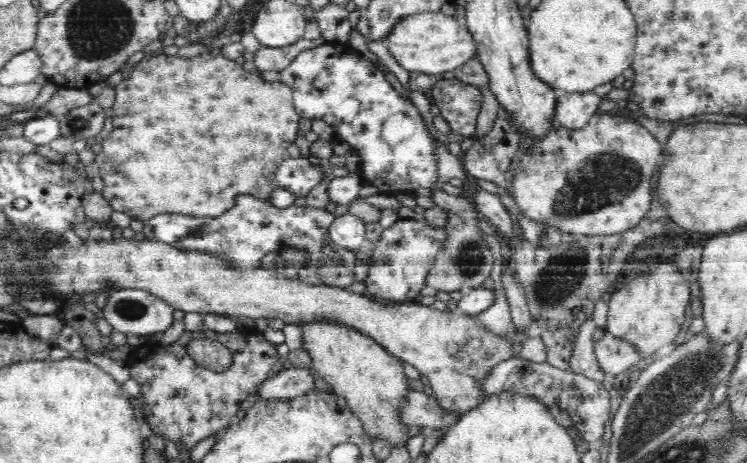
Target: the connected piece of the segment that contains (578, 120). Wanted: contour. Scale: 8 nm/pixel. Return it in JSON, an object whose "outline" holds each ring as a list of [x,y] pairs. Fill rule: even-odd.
{"outline":[[[564,89],[556,91],[558,100],[554,110],[555,119],[570,129],[580,129],[586,125],[603,101],[602,97],[593,91],[582,93],[569,93]]]}

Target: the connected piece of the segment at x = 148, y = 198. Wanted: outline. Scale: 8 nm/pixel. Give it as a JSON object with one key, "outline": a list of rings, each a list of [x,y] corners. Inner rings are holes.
{"outline":[[[220,47],[206,49],[202,54],[190,58],[178,54],[144,57],[132,69],[131,76],[115,86],[115,102],[112,105],[113,130],[101,142],[102,150],[95,156],[95,161],[99,166],[99,176],[104,181],[102,197],[108,200],[113,211],[122,212],[130,216],[131,220],[143,222],[150,221],[152,217],[158,215],[158,212],[186,212],[186,214],[196,217],[218,217],[235,206],[238,196],[249,195],[266,201],[274,191],[278,190],[279,185],[275,180],[276,173],[279,164],[290,158],[286,150],[297,139],[298,120],[301,118],[294,108],[293,92],[289,85],[281,81],[266,81],[262,79],[260,71],[252,73],[245,69],[242,70],[238,63],[220,53]],[[202,182],[236,182],[236,184],[202,184]]]}

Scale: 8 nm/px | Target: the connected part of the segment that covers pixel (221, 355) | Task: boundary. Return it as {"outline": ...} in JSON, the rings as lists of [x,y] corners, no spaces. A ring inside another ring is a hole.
{"outline":[[[205,336],[192,339],[187,344],[190,358],[203,367],[220,372],[233,363],[233,355],[220,341],[212,341]]]}

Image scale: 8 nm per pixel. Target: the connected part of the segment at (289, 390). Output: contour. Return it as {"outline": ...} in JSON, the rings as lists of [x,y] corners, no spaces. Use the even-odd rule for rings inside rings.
{"outline":[[[291,366],[278,372],[274,378],[264,380],[255,389],[260,392],[260,398],[288,399],[302,396],[313,389],[314,376],[310,369]]]}

